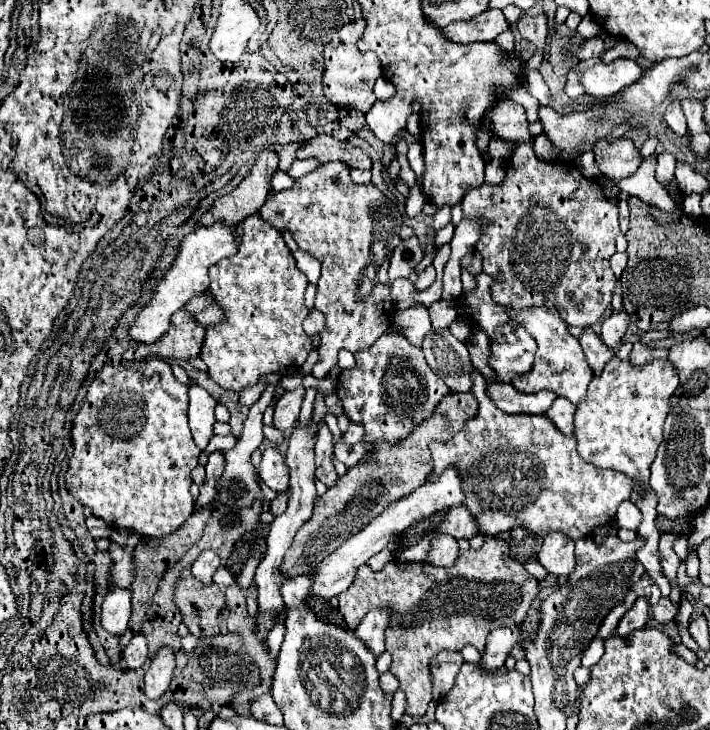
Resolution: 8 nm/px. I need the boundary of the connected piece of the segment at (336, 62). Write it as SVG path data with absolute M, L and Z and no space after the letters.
M364 19L352 21L344 25L338 33L334 33L332 41L324 49L324 95L326 99L336 105L338 109L368 113L370 107L376 103L376 95L372 91L376 79L382 75L380 59L374 53L360 53L356 43L364 33Z

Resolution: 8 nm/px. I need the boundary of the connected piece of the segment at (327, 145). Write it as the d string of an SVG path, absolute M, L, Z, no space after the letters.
M316 135L314 139L302 143L302 147L296 153L296 159L308 159L308 157L318 159L320 163L342 161L348 167L372 169L372 161L362 149L352 147L350 143L338 141L336 137L330 137L330 135Z

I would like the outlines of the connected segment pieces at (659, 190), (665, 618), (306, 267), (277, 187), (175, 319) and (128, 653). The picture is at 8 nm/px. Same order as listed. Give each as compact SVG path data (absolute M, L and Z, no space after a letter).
M650 157L638 167L634 175L630 175L628 179L614 181L614 183L628 195L634 195L648 205L654 205L666 213L672 213L678 207L678 203L664 187L658 185L658 181L654 179L654 171L656 171L656 159Z
M662 597L662 601L658 601L658 603L652 607L652 617L654 617L656 625L672 623L674 615L676 615L676 605L674 605L668 597Z
M282 231L282 239L284 239L284 243L290 247L290 251L294 253L294 259L296 259L298 269L308 277L310 283L316 283L316 281L320 279L320 261L318 261L314 255L300 251L298 245L294 245L292 235L288 235L286 231Z
M276 171L276 173L272 175L272 181L270 181L270 195L278 193L278 191L282 191L282 189L286 189L286 187L290 187L292 183L294 183L294 179L288 177L284 171Z
M184 309L176 311L170 319L170 329L152 345L140 343L136 347L136 361L146 361L148 357L162 357L162 359L178 359L186 361L200 355L200 345L204 341L204 329L200 327L190 313Z
M138 633L132 637L130 645L122 651L122 659L124 659L124 667L126 669L140 669L146 661L146 641L144 635Z

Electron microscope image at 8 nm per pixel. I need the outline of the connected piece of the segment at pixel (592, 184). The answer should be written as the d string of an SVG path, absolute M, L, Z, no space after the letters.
M500 99L496 107L486 111L482 123L494 127L494 133L506 133L512 141L518 141L516 153L506 161L506 175L500 185L480 185L470 189L462 199L464 219L484 219L482 235L478 239L478 253L482 255L484 273L494 277L490 287L496 305L526 309L526 307L548 307L556 309L568 325L590 327L596 325L606 309L616 287L616 277L610 269L610 257L616 253L618 229L618 201L608 199L596 181L582 177L572 161L540 161L532 145L528 145L530 131L526 111L522 105Z

